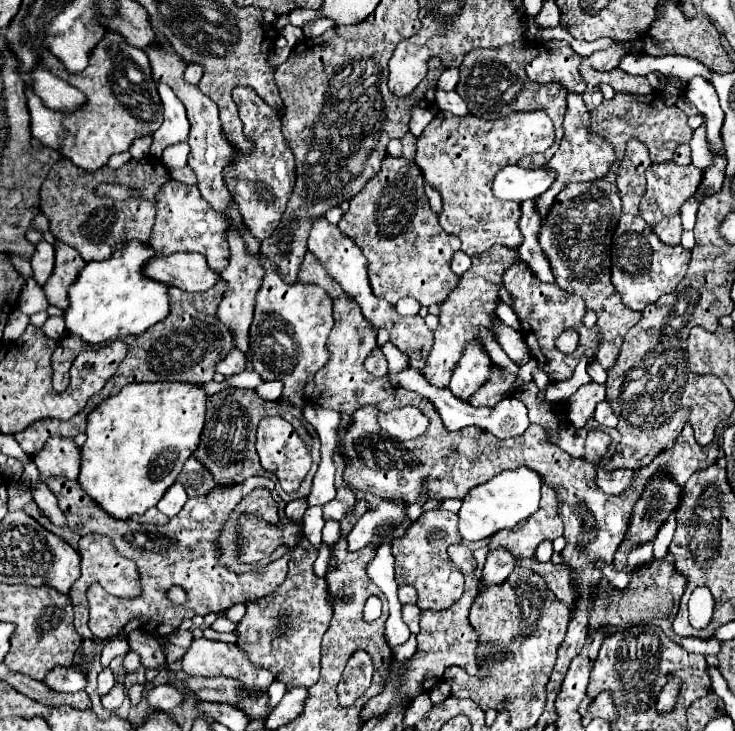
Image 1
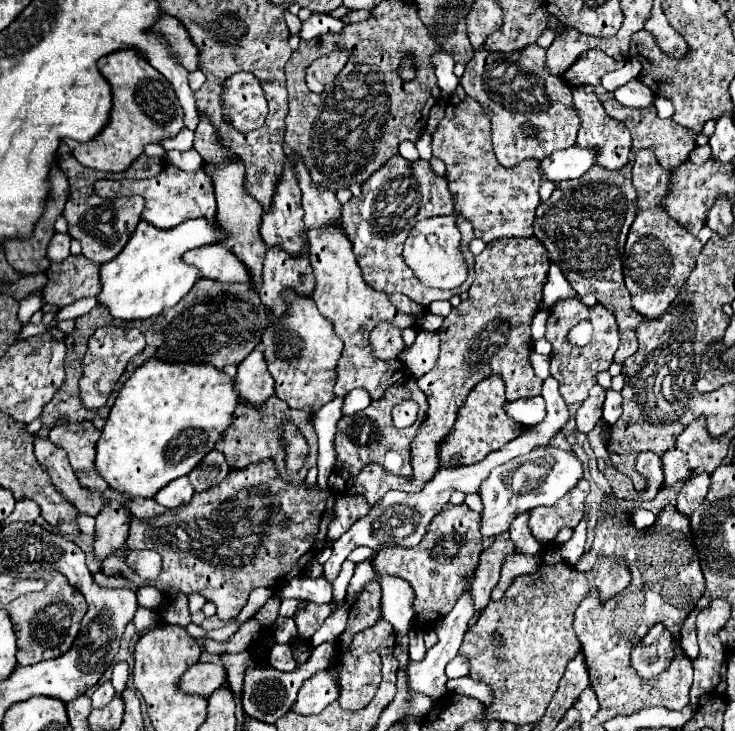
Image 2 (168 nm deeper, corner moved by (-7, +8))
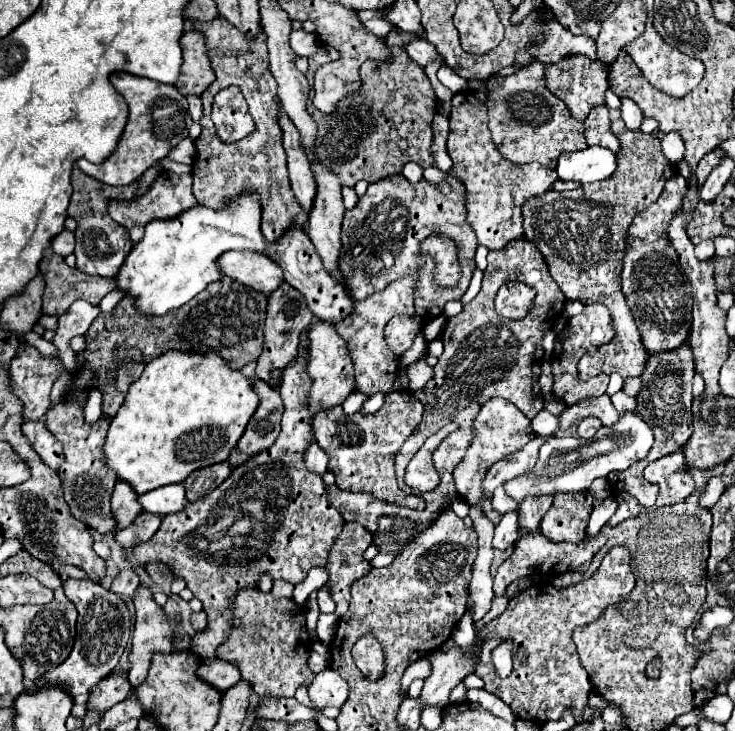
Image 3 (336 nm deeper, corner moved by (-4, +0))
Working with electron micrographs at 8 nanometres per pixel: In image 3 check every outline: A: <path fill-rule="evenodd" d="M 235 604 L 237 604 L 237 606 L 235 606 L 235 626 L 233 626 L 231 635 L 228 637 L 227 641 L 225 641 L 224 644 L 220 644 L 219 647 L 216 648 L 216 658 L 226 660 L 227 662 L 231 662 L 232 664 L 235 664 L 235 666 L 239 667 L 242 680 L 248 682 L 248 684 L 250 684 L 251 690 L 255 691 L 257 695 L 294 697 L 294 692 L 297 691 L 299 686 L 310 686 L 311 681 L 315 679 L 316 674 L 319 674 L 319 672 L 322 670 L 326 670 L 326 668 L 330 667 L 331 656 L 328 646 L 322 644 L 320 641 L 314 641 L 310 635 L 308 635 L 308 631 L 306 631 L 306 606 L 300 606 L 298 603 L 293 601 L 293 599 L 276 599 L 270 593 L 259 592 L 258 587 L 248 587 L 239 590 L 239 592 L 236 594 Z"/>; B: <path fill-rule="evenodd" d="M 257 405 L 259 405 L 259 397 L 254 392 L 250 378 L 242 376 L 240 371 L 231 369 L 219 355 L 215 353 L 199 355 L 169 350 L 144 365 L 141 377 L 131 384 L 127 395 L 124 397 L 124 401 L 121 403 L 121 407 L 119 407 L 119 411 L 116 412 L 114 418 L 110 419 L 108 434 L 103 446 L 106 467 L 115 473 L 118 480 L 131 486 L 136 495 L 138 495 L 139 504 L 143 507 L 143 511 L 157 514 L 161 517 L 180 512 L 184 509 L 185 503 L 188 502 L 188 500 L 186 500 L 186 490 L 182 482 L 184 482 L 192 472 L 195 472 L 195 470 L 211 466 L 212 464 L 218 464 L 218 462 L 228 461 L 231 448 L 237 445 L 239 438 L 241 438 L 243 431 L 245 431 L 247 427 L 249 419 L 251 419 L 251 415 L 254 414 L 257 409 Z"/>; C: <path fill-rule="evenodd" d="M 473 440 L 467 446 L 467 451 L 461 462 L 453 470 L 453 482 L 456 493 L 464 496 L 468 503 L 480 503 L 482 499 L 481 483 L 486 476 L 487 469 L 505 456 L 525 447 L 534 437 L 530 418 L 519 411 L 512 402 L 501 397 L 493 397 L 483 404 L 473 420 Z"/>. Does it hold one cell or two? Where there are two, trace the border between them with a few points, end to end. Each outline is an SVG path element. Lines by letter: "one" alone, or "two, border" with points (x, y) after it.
A: two, border (313, 640), (308, 649), (306, 664), (315, 674)
B: two, border (181, 483), (168, 483), (138, 496)
C: one

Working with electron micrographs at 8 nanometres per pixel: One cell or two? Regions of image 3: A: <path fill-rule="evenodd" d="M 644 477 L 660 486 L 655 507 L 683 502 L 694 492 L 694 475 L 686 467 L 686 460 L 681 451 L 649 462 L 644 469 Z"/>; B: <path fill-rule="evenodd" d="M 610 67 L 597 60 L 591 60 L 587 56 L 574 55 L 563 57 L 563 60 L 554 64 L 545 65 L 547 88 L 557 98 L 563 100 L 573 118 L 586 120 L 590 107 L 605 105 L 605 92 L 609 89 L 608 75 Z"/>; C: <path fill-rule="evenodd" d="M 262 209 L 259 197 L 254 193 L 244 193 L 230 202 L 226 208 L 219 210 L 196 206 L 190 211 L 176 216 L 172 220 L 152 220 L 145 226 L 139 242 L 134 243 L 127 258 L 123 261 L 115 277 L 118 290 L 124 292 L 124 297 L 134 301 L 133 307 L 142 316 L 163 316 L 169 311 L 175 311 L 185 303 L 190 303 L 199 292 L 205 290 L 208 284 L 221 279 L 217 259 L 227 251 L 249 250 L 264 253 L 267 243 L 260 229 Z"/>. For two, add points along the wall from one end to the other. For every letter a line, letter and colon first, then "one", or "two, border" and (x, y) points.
A: one
B: one
C: one

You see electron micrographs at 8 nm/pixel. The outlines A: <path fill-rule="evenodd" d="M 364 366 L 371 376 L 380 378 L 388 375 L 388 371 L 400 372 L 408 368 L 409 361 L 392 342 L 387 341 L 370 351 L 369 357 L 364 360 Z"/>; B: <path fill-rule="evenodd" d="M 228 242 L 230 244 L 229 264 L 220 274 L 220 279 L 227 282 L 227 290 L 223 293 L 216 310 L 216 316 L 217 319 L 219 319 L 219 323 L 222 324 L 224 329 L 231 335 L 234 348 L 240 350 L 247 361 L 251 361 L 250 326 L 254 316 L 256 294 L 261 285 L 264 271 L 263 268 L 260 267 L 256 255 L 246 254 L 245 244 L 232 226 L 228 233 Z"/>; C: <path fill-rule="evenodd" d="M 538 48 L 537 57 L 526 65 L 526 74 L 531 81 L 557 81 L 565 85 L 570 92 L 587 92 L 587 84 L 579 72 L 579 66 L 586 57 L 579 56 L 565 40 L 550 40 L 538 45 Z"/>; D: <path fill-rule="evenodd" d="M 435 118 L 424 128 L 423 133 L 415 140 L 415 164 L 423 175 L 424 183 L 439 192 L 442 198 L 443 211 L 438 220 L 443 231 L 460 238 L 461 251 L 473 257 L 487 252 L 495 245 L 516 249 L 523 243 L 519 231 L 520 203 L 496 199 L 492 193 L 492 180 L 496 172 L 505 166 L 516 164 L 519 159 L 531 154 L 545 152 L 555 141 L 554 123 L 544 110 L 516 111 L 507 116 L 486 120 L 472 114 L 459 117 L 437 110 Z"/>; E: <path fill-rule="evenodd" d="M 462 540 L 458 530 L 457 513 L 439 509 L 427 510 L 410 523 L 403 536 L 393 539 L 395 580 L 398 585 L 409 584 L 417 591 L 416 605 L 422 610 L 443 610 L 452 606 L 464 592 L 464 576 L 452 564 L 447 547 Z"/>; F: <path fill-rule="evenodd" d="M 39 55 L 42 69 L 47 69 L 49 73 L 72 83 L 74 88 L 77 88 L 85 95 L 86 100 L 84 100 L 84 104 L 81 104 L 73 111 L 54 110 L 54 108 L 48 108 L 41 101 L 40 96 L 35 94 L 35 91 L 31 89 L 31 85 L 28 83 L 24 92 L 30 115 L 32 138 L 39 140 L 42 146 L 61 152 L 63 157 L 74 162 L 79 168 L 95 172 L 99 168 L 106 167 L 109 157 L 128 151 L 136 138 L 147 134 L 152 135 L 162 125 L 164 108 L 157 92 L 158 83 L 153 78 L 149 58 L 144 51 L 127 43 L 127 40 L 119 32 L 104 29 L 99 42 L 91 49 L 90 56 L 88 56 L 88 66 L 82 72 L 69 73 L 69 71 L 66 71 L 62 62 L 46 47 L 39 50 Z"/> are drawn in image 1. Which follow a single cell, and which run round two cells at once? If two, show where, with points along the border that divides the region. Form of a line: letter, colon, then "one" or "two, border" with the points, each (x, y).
A: two, border (377, 347), (386, 359), (388, 370)
B: one
C: one
D: one
E: one
F: one

